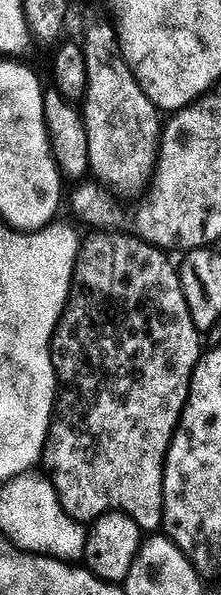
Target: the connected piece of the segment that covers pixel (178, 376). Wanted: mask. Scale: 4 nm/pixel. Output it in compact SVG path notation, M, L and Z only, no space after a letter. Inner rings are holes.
M94 232L91 238L81 243L78 264L74 269L74 287L70 290L70 303L62 313L54 339L50 343L54 370L58 374L59 395L54 407L54 416L50 420L50 435L46 437L46 450L42 453L41 465L46 466L45 473L50 483L56 488L60 504L68 516L83 524L93 523L101 514L117 512L126 514L143 532L162 530L164 520L164 472L166 471L166 454L178 430L178 421L186 407L190 395L190 381L194 369L198 367L204 353L203 335L196 328L192 316L188 312L188 302L184 300L184 292L178 275L179 267L170 263L171 255L165 250L153 246L151 242L143 242L141 238L119 232Z

